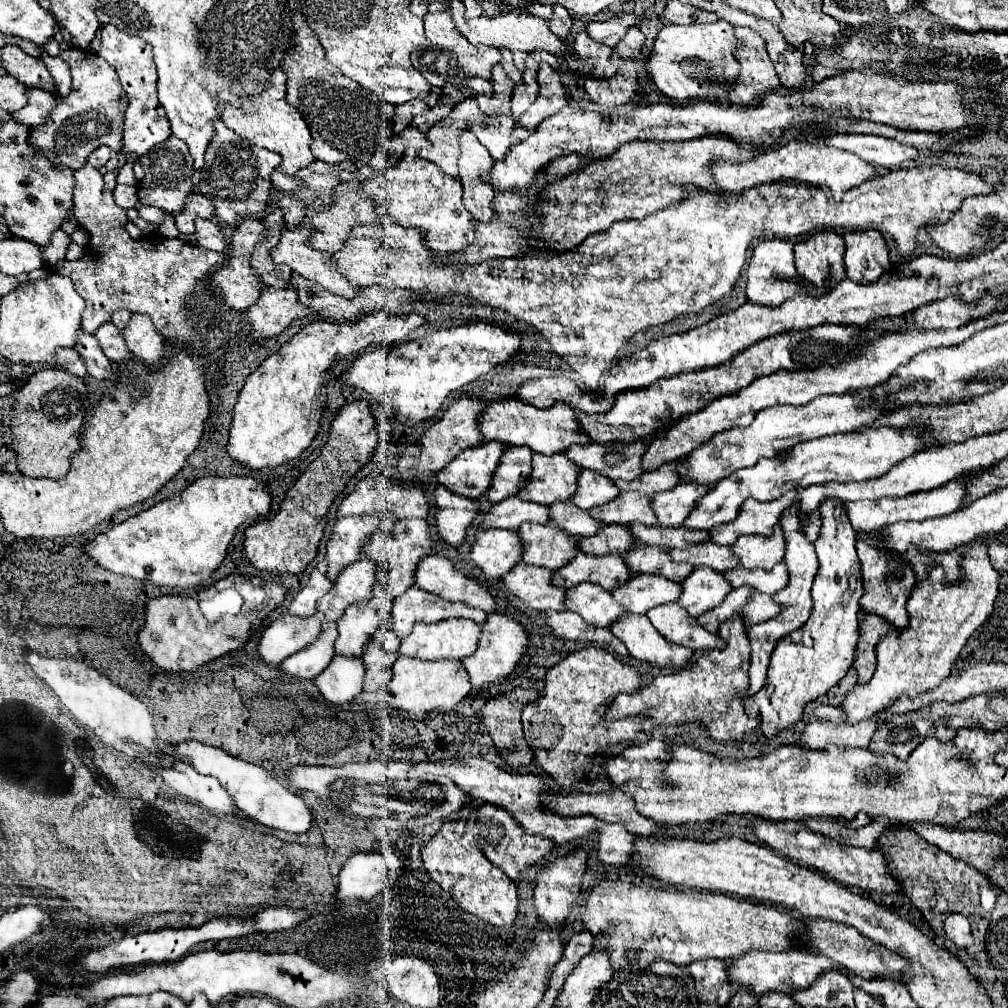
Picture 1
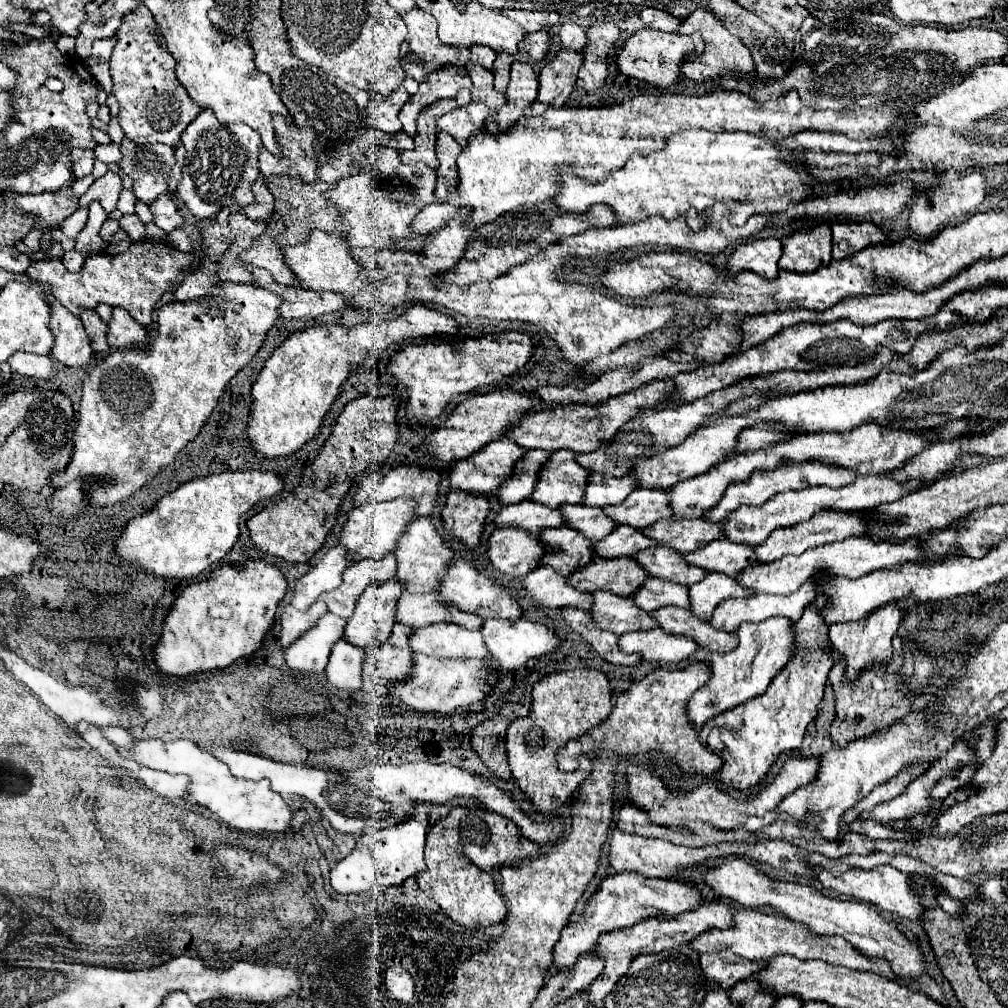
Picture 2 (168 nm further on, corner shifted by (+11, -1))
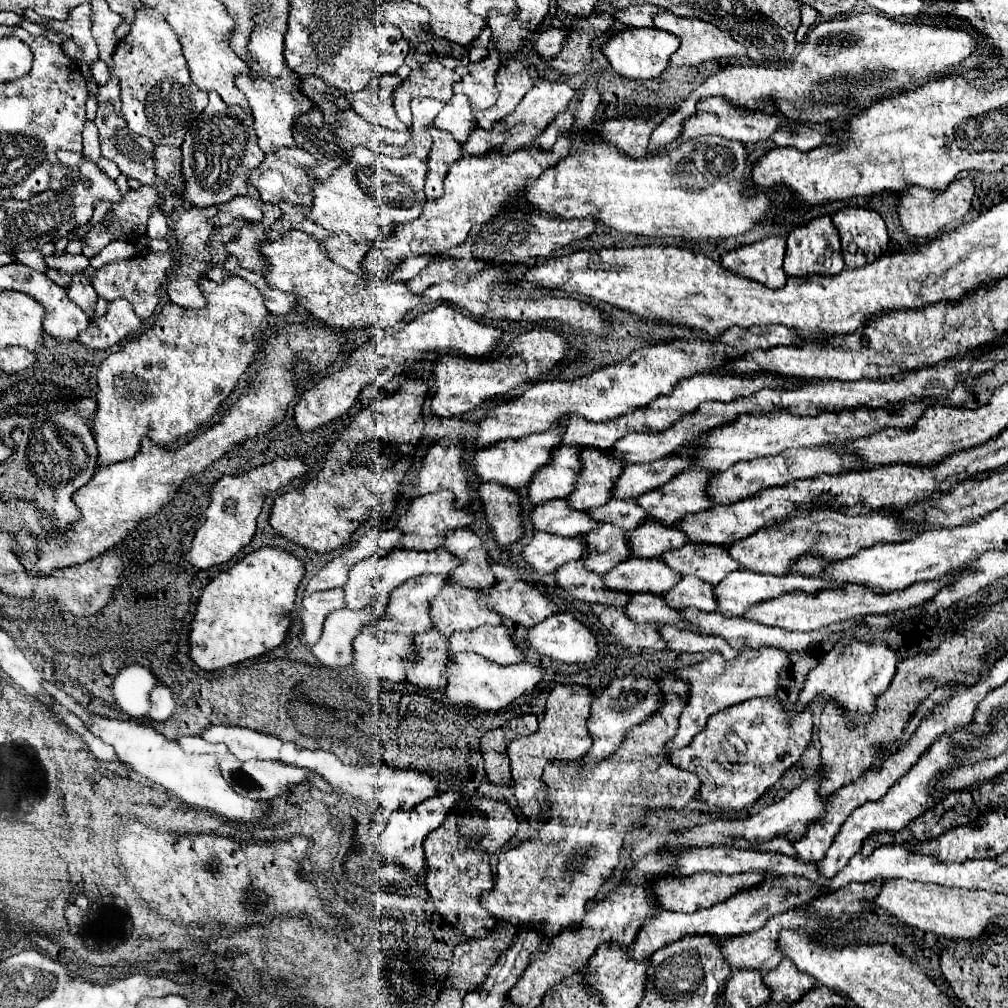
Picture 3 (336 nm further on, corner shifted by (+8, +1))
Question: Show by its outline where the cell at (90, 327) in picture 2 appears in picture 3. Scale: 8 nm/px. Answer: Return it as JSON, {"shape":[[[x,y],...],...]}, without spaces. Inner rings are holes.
{"shape":[[[75,274],[71,286],[67,288],[67,296],[69,296],[69,300],[73,300],[81,310],[87,312],[87,316],[89,316],[92,323],[97,322],[97,316],[93,316],[93,314],[95,314],[97,294],[95,294],[95,290],[91,288],[89,278],[85,278],[85,276],[81,276],[81,274]]]}

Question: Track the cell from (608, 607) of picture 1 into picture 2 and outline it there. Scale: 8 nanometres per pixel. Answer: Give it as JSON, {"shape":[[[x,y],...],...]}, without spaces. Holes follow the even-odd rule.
{"shape":[[[596,592],[590,612],[600,628],[612,628],[612,632],[616,632],[618,636],[658,628],[650,612],[638,608],[632,598],[612,592]]]}

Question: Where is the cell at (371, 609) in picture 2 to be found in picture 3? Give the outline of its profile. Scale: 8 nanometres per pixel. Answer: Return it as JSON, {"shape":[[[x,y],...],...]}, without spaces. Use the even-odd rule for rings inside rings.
{"shape":[[[421,574],[419,578],[411,578],[403,582],[403,586],[395,588],[389,594],[389,602],[383,610],[383,614],[373,620],[371,624],[377,626],[381,632],[403,632],[403,634],[417,634],[431,628],[429,618],[429,600],[439,594],[439,590],[447,584],[447,574]]]}

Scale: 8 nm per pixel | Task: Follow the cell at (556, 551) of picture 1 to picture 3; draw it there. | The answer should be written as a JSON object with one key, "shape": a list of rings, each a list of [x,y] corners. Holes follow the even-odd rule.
{"shape":[[[599,524],[599,528],[581,536],[583,542],[587,542],[587,558],[581,558],[581,564],[595,574],[605,574],[631,556],[627,548],[627,532],[611,524]]]}

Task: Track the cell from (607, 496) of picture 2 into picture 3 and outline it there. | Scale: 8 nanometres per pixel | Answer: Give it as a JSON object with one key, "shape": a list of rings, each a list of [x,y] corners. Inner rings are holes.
{"shape":[[[671,456],[651,464],[627,464],[613,486],[613,498],[637,498],[647,490],[655,490],[669,482],[675,474],[687,470],[689,456]]]}

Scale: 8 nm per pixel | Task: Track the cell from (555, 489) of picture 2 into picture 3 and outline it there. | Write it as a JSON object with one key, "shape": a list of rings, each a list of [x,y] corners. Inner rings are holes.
{"shape":[[[583,448],[579,452],[581,458],[581,474],[575,490],[565,498],[575,510],[591,510],[595,506],[603,506],[611,498],[611,488],[615,486],[623,464],[611,458],[607,452],[599,448]]]}

